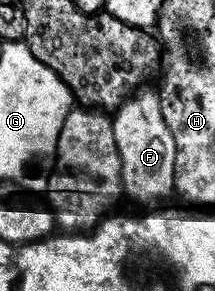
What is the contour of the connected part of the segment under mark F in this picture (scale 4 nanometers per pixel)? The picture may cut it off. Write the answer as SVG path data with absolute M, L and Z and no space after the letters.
M155 88L140 89L133 97L125 96L121 100L118 108L115 110L112 117L112 143L116 147L116 153L120 156L120 179L122 182L122 189L125 194L129 193L136 201L156 201L159 197L164 197L169 192L170 194L176 187L176 144L174 143L174 135L170 131L170 127L164 118L164 108L160 106L160 95Z

